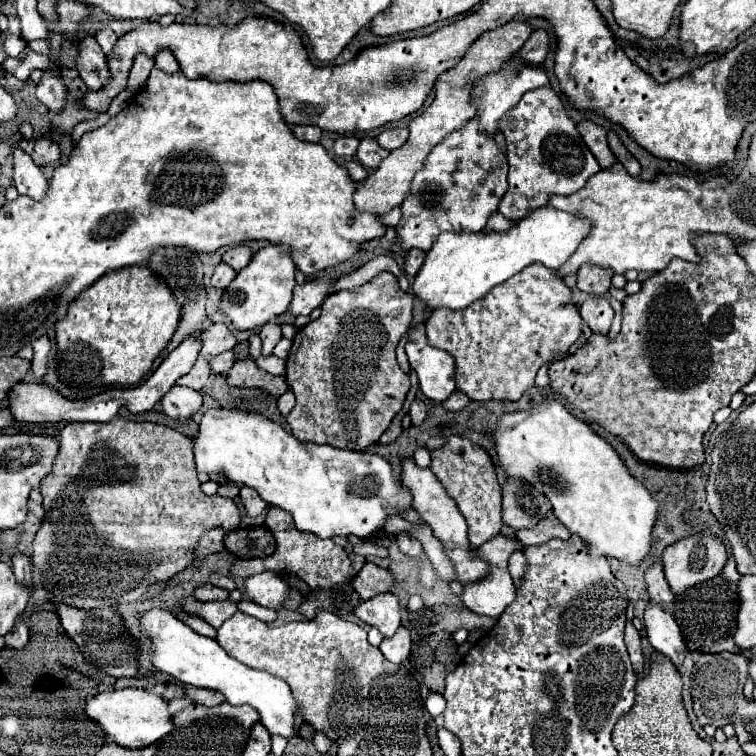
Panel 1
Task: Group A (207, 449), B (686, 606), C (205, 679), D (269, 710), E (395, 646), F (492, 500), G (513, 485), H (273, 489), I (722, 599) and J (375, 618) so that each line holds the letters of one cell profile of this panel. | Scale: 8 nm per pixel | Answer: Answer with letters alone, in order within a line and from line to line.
A H
B I
C D
E
F
G
J

